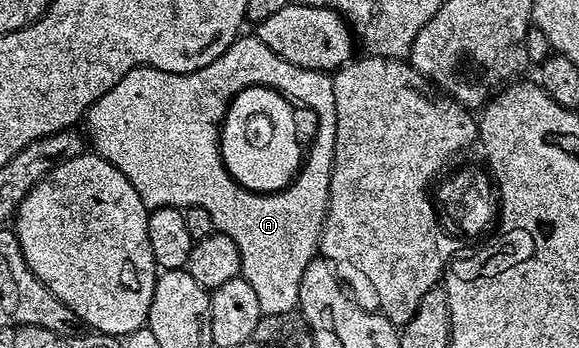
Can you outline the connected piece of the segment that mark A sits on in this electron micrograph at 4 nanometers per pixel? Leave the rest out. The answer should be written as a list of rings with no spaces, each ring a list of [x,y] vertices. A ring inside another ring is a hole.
[[[243,34],[234,40],[226,52],[220,57],[216,57],[216,61],[212,61],[212,65],[204,65],[204,69],[196,69],[192,73],[164,73],[160,69],[152,69],[151,67],[137,67],[128,72],[124,77],[120,77],[120,81],[116,81],[116,85],[112,85],[112,89],[108,89],[108,93],[104,93],[104,97],[100,97],[96,103],[90,106],[89,111],[84,116],[85,130],[88,132],[88,143],[91,148],[99,155],[101,159],[106,159],[112,165],[116,165],[116,169],[120,169],[120,173],[124,173],[124,177],[128,177],[128,181],[132,181],[132,189],[136,189],[136,193],[140,193],[140,201],[144,201],[144,205],[148,209],[156,207],[176,207],[185,209],[187,207],[199,207],[200,209],[208,209],[208,217],[212,217],[215,232],[232,237],[232,241],[236,243],[236,249],[240,249],[240,265],[242,266],[241,278],[248,281],[248,285],[252,285],[252,289],[256,289],[256,298],[260,300],[260,309],[263,315],[286,315],[288,312],[295,310],[298,306],[298,294],[300,293],[300,277],[304,277],[304,269],[308,269],[308,265],[316,258],[320,251],[320,240],[322,237],[322,225],[326,221],[326,206],[330,200],[330,174],[332,173],[332,165],[334,164],[334,142],[336,141],[336,97],[334,96],[334,80],[325,71],[313,71],[312,69],[300,69],[296,65],[292,65],[288,61],[284,61],[284,57],[276,57],[276,53],[272,53],[272,49],[268,49],[268,45],[264,45],[264,41],[260,41],[257,34]],[[250,83],[270,83],[270,85],[286,85],[286,89],[290,91],[302,91],[302,97],[306,97],[308,91],[308,99],[310,103],[316,105],[320,117],[322,117],[322,133],[314,135],[314,151],[310,153],[308,161],[302,163],[310,163],[308,171],[302,175],[302,179],[284,195],[278,197],[268,197],[260,195],[258,191],[250,191],[244,185],[238,183],[238,179],[228,171],[228,163],[224,157],[224,135],[214,133],[216,123],[222,115],[222,109],[226,105],[226,101],[242,87],[250,85]]]

